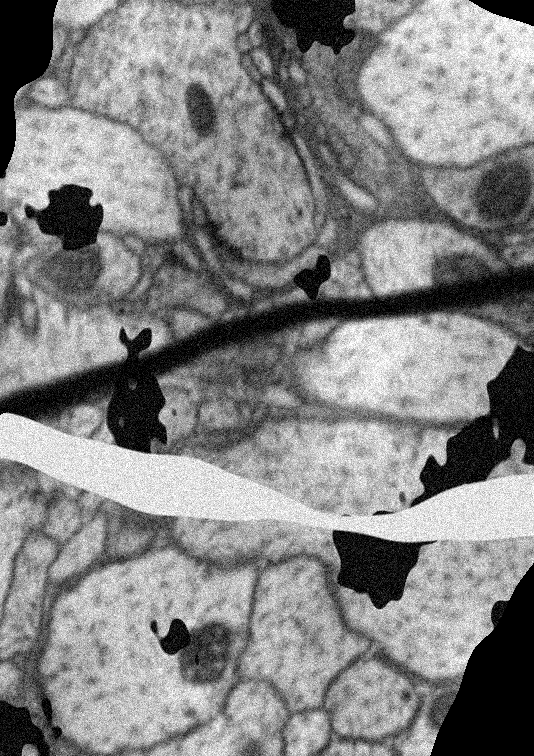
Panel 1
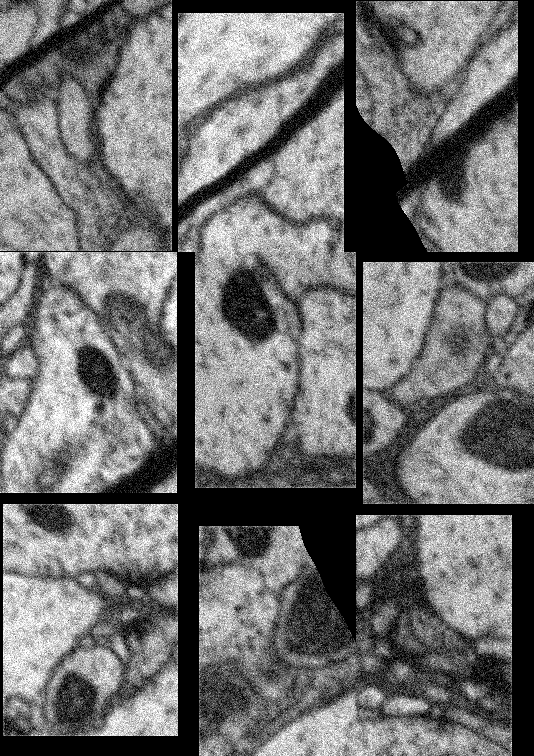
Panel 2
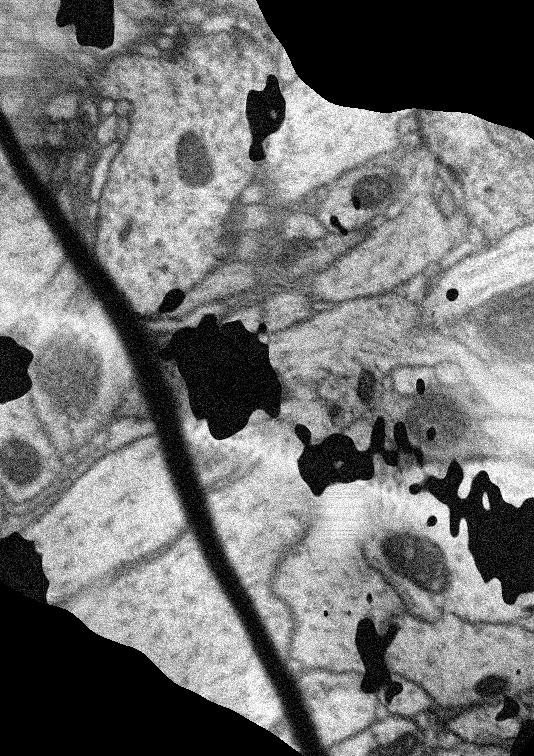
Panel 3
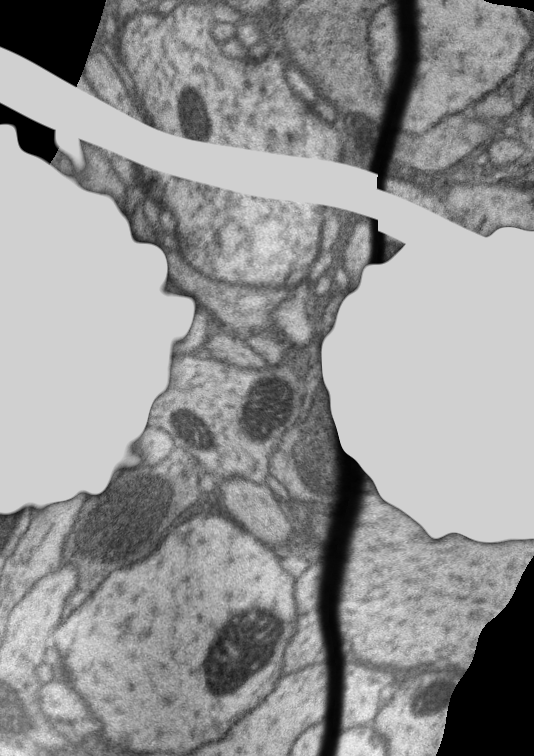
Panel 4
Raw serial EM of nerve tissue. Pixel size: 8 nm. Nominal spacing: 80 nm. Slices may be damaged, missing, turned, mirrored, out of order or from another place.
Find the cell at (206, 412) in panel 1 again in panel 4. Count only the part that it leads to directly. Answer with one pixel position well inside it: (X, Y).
(253, 506)

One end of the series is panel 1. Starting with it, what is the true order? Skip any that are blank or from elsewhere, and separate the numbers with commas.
1, 2, 3, 4

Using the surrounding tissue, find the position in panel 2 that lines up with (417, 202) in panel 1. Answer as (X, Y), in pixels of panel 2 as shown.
(420, 410)

